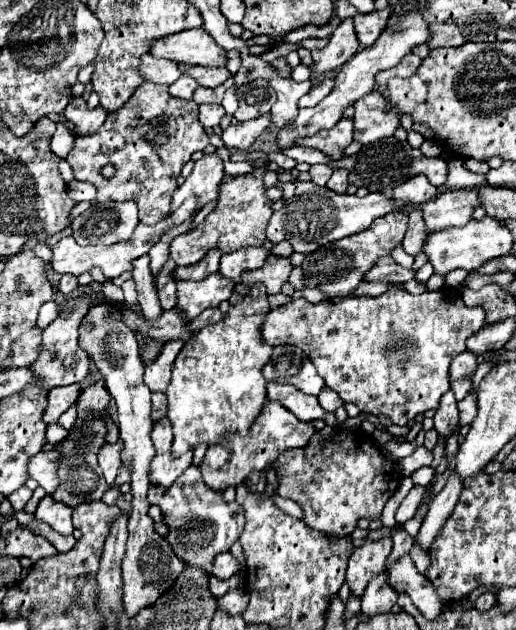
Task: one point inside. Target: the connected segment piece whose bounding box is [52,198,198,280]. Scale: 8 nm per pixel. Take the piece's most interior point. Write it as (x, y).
(69, 258)

